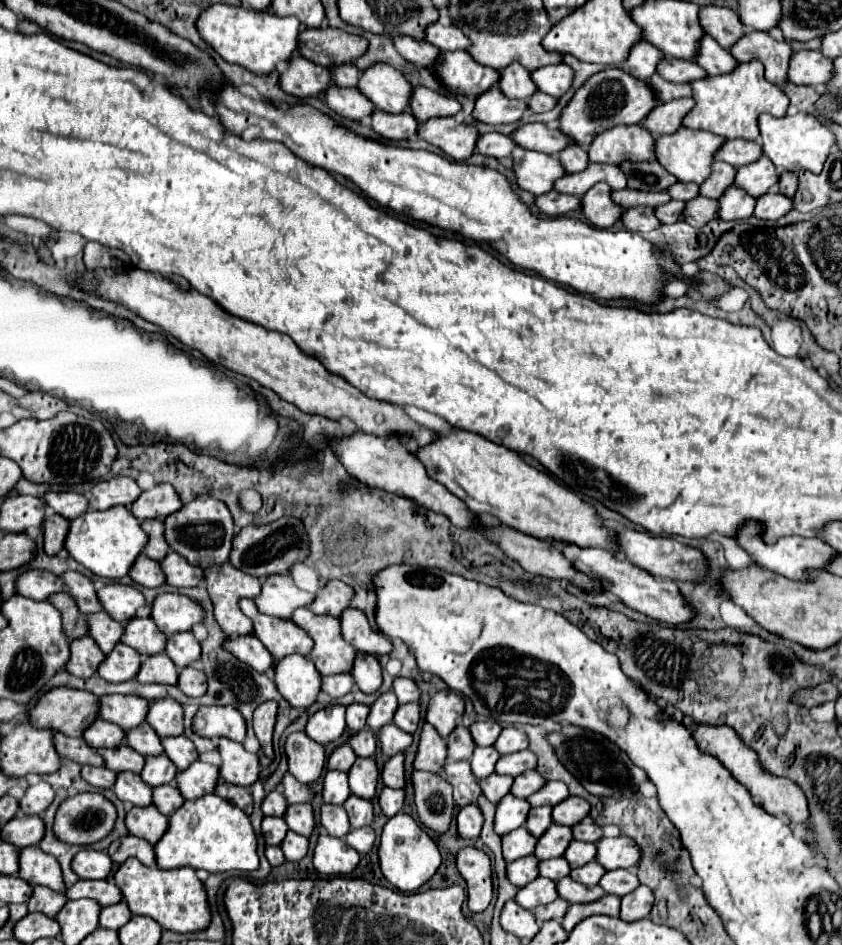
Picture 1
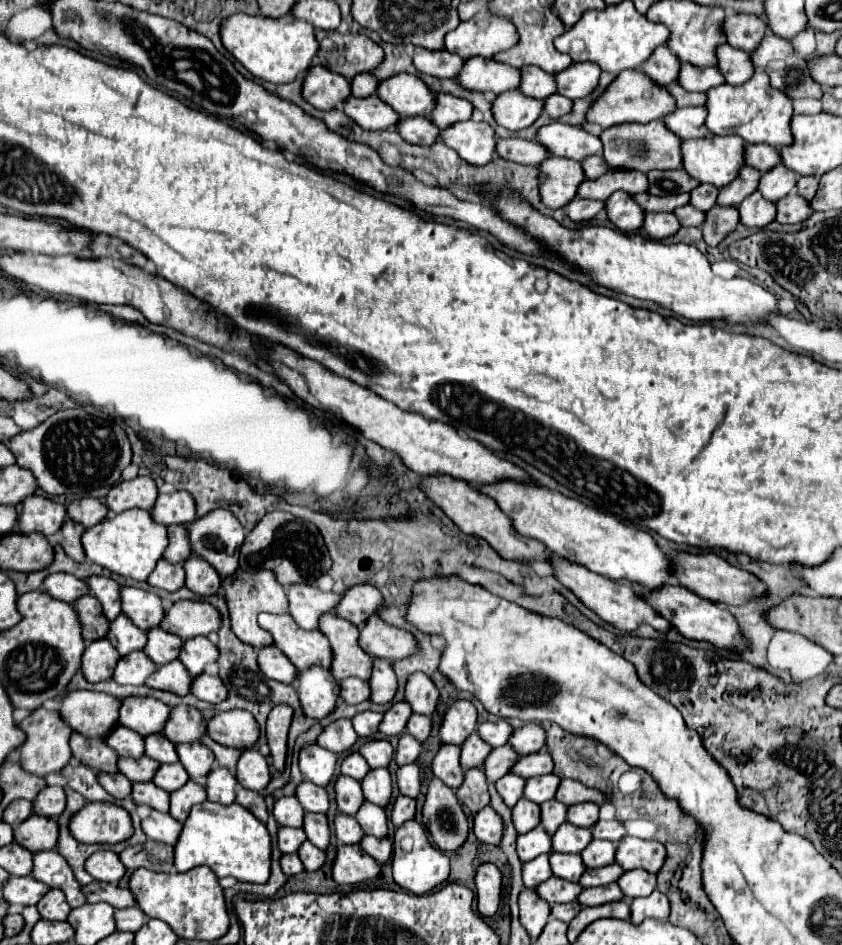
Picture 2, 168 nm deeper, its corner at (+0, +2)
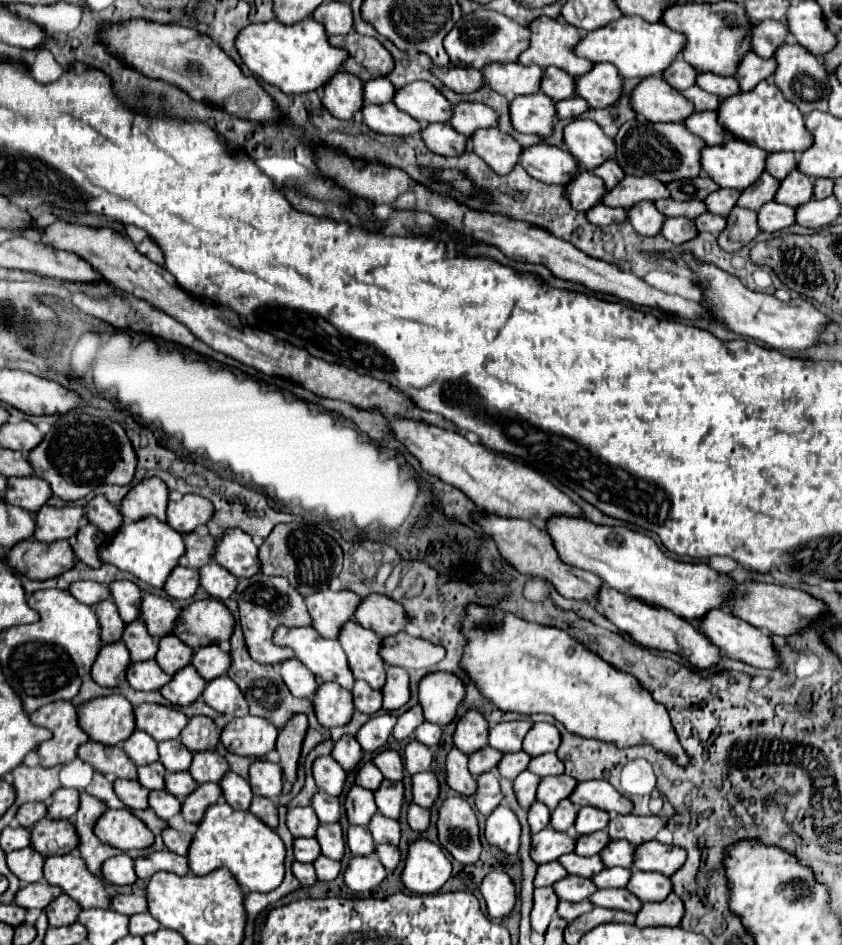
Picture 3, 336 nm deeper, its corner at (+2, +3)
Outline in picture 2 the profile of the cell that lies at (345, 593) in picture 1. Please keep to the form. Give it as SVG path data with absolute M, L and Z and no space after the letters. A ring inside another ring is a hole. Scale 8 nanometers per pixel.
M354 585L342 593L338 605L334 607L334 613L340 615L342 619L352 621L354 625L360 625L362 621L366 621L366 617L376 613L380 605L382 605L382 595L376 587Z

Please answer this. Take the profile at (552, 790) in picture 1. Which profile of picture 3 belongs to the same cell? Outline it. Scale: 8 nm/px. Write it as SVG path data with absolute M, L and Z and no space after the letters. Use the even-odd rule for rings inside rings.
M590 780L590 782L580 782L578 788L574 790L574 796L570 796L574 804L580 808L584 806L594 806L606 812L616 812L616 814L630 814L634 804L622 796L612 784L606 780Z

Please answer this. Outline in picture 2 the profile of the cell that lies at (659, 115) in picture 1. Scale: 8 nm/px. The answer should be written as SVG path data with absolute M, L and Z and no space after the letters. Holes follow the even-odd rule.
M682 107L668 113L662 121L680 139L696 139L708 133L704 129L704 117L706 117L704 107Z

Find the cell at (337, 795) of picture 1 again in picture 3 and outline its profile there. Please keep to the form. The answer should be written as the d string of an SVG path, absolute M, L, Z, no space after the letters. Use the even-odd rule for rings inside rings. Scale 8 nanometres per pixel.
M352 786L346 796L346 812L348 812L350 824L368 826L372 816L378 812L374 794L366 792L366 788L362 788L362 786Z

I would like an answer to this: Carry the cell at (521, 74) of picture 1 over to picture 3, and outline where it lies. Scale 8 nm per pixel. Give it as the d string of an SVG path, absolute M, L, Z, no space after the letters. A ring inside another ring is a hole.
M556 66L546 68L546 76L542 78L542 92L546 96L550 96L554 102L560 102L574 96L574 90L576 90L574 76Z

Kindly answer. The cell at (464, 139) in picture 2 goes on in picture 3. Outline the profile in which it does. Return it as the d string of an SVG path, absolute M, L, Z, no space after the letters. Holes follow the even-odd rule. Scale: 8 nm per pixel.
M484 128L478 130L472 138L472 152L482 156L486 164L498 174L508 174L514 170L514 166L520 162L522 156L522 144L516 142L510 134L498 130L498 128Z

